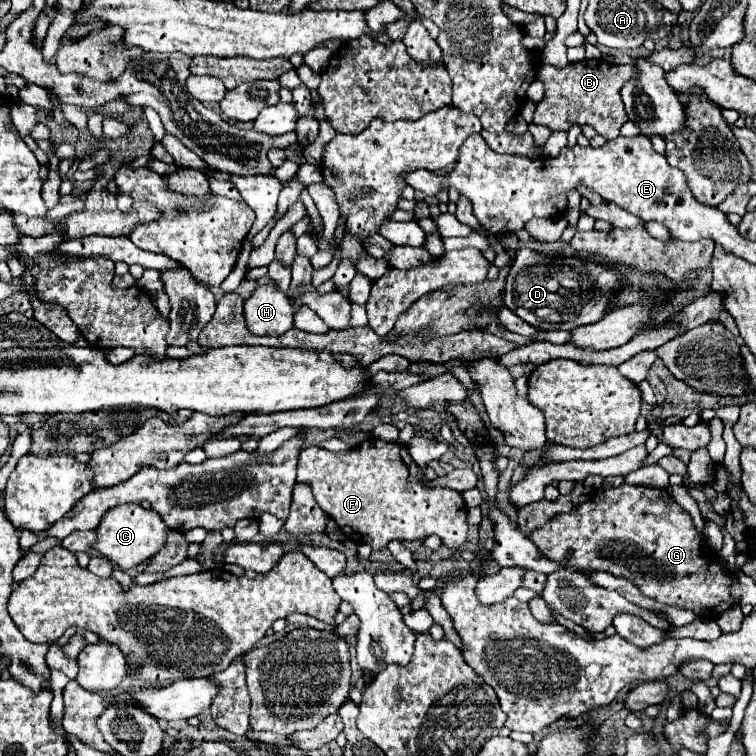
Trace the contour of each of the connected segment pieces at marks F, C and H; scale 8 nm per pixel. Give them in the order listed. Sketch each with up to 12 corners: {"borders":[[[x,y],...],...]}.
{"borders":[[[401,443],[307,447],[297,483],[355,543],[467,541],[459,491]],[[155,509],[105,513],[93,547],[125,571],[155,557],[169,531]],[[263,285],[245,301],[253,335],[293,325],[289,295]]]}

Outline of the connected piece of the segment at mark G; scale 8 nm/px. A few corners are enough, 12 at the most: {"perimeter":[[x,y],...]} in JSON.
{"perimeter":[[623,483],[531,531],[539,553],[715,619],[731,575],[665,489]]}

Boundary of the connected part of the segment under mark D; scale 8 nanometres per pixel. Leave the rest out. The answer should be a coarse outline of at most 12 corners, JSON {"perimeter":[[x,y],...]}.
{"perimeter":[[511,251],[503,303],[537,329],[595,323],[613,271]]}

